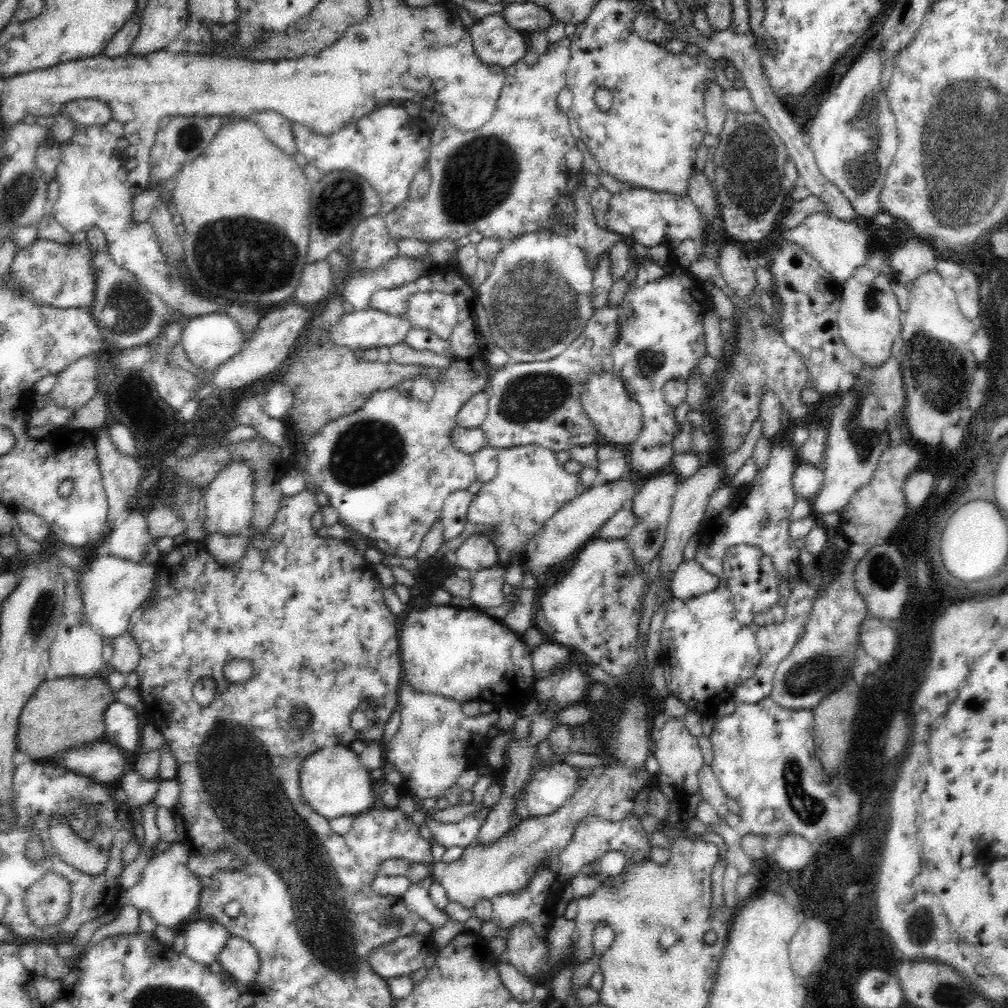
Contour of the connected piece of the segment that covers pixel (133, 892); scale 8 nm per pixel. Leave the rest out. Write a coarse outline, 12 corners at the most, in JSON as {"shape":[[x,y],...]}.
{"shape":[[174,841],[117,898],[181,930],[203,886]]}

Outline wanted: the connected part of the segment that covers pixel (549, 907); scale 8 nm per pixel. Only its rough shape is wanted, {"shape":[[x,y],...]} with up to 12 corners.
{"shape":[[540,866],[526,888],[491,899],[492,922],[550,936],[564,885]]}

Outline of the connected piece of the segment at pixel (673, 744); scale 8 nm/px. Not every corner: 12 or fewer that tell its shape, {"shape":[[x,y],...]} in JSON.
{"shape":[[666,711],[651,719],[659,773],[668,797],[657,830],[688,824],[703,800],[698,739]]}

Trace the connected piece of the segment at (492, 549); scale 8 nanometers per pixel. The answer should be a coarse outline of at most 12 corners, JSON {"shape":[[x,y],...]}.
{"shape":[[488,534],[471,535],[456,550],[465,574],[498,564]]}

